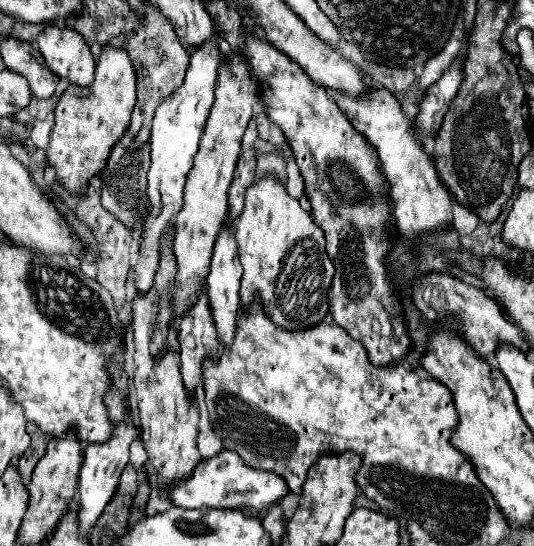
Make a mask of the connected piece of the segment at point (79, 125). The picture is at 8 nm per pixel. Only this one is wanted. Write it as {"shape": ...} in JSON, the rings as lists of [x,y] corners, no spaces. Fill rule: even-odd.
{"shape":[[[103,46],[95,80],[91,86],[71,84],[59,98],[55,108],[55,126],[47,148],[47,160],[57,170],[57,180],[71,190],[81,194],[87,188],[91,176],[99,174],[109,158],[113,144],[125,134],[131,108],[135,104],[135,70],[129,54],[123,48]]]}

